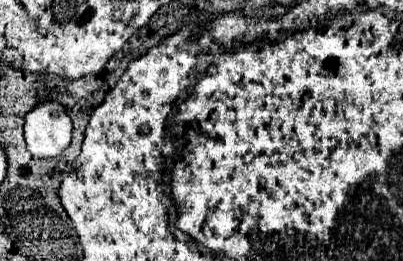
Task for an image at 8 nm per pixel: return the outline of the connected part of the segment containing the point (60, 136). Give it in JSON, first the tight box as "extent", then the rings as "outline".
{"extent":[24,100,72,158],"outline":[[[44,100],[24,118],[24,138],[28,152],[36,158],[60,156],[72,138],[72,120],[56,100]]]}

